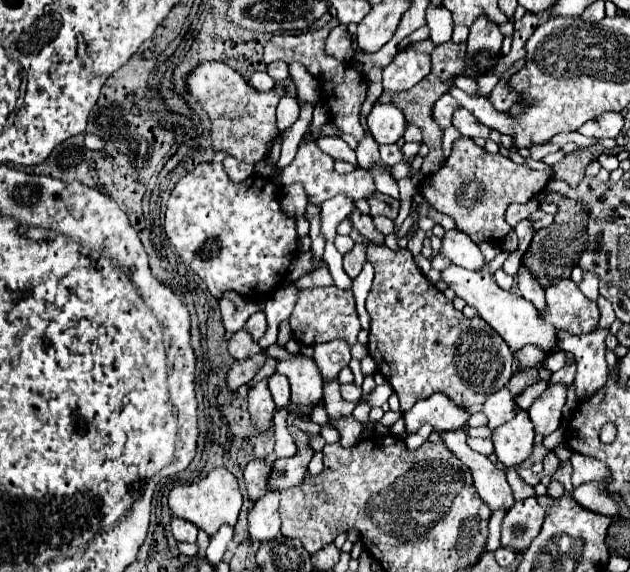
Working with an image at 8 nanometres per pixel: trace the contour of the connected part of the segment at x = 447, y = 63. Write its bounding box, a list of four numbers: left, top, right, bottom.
[376,41,466,175]

